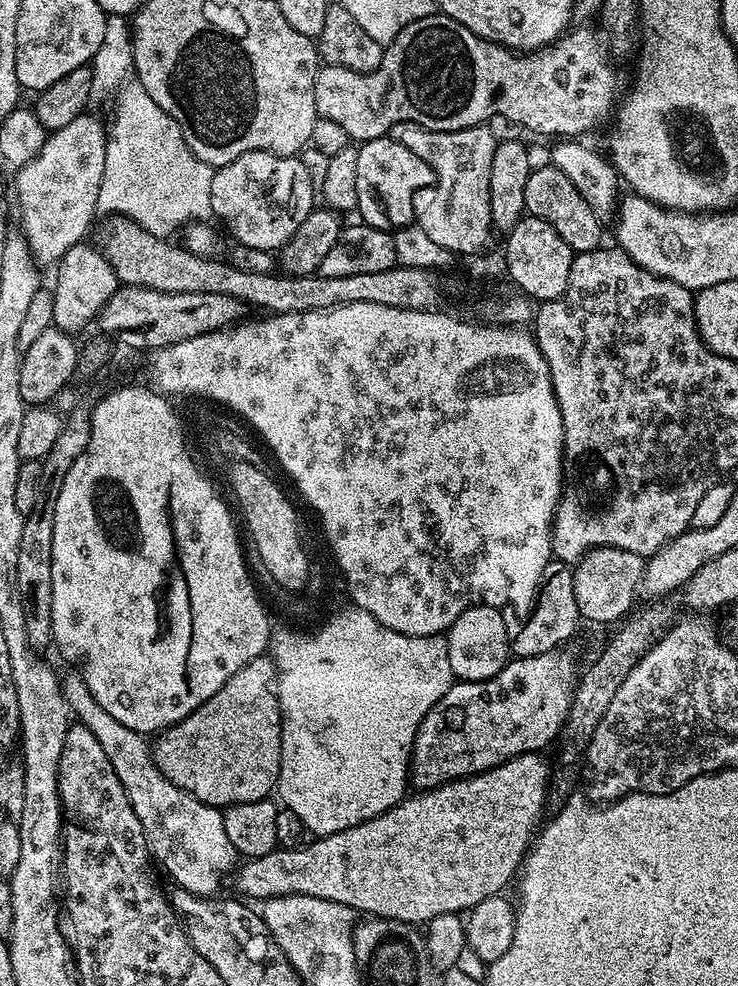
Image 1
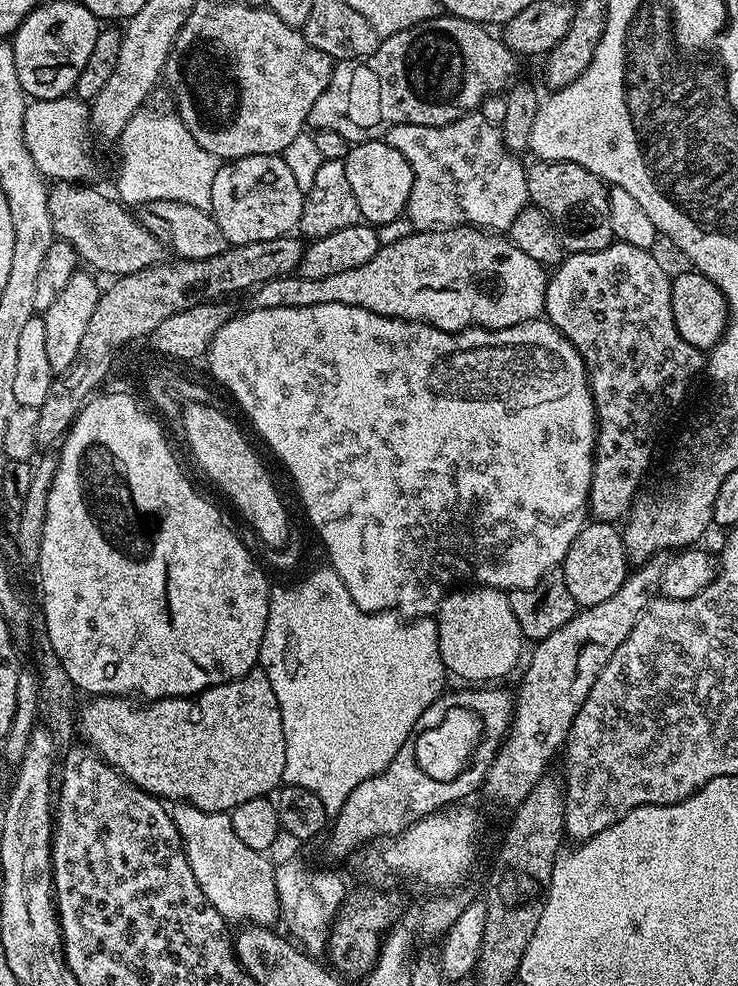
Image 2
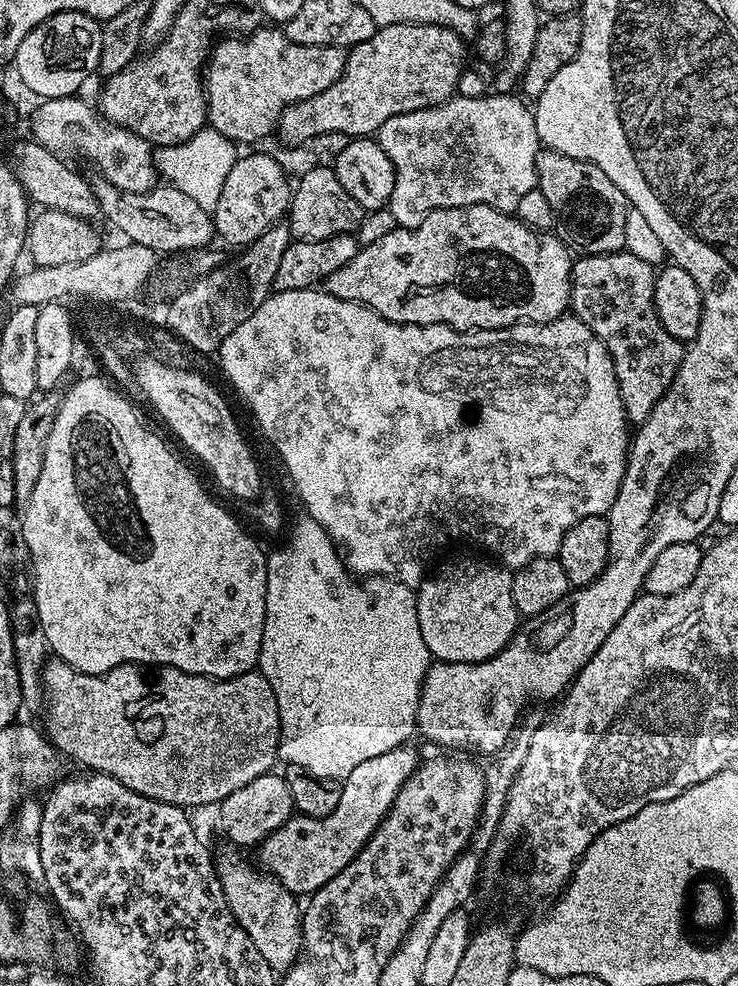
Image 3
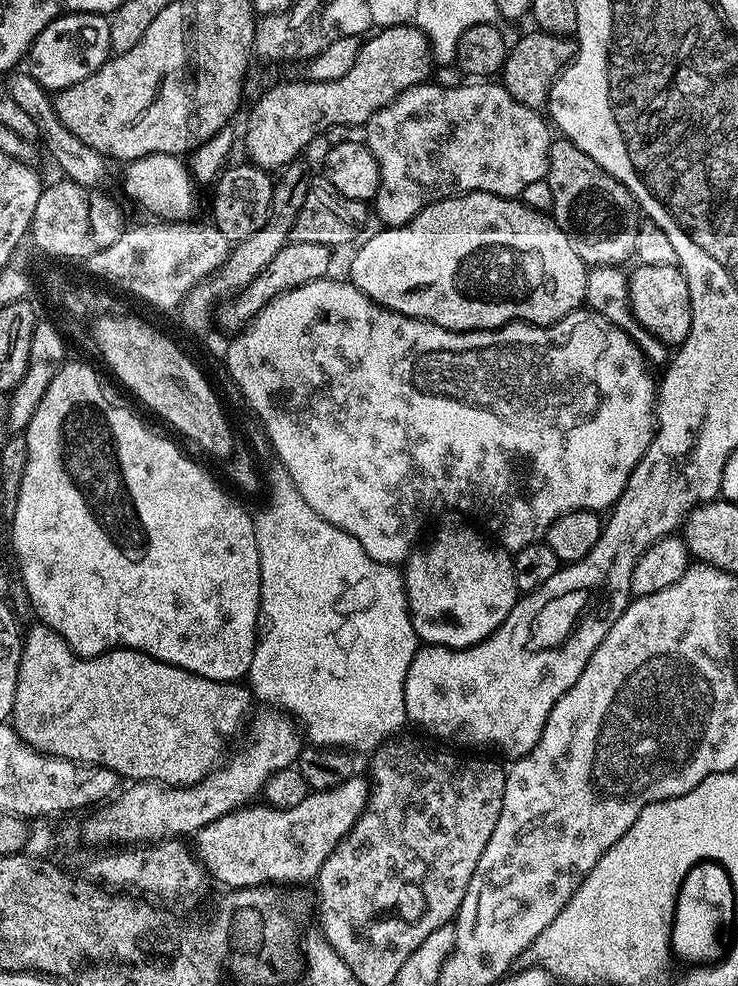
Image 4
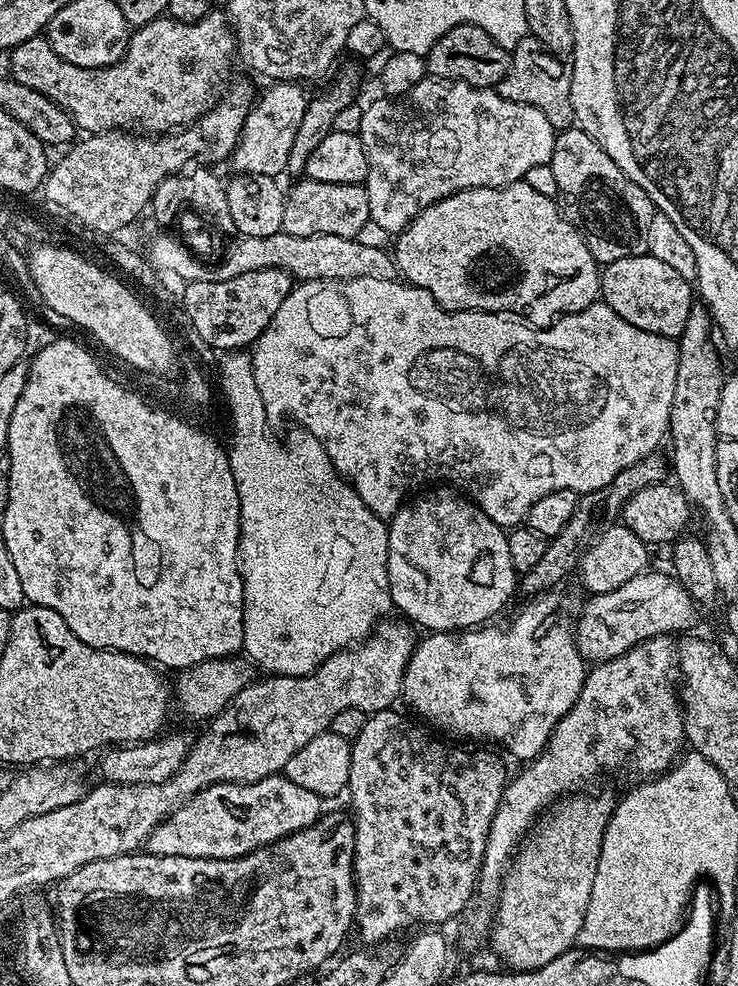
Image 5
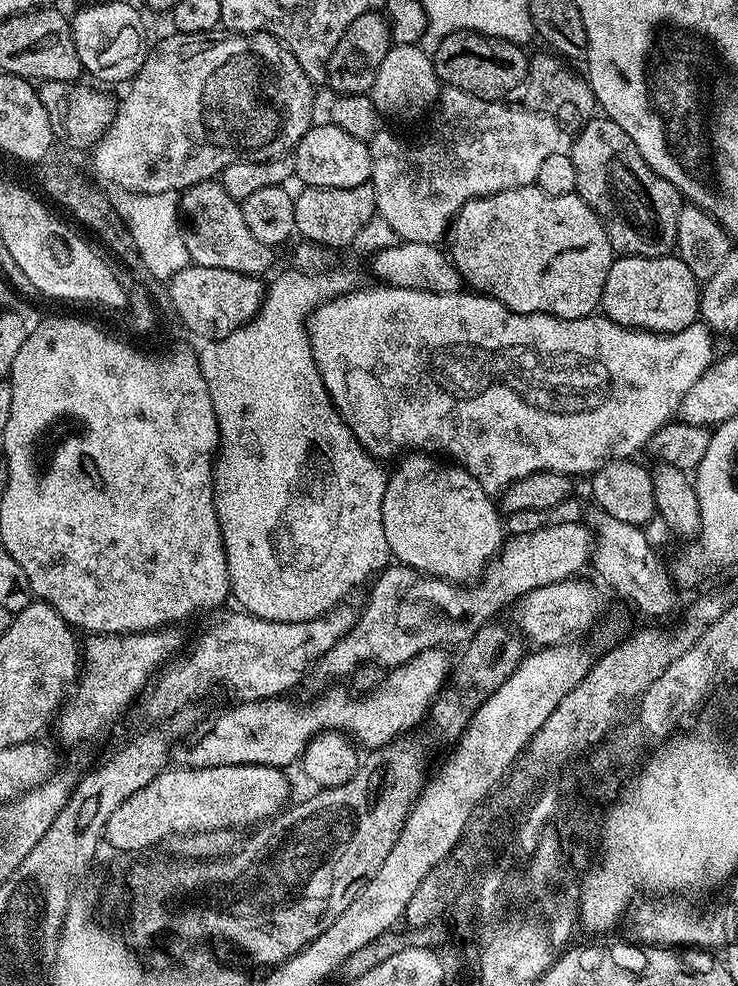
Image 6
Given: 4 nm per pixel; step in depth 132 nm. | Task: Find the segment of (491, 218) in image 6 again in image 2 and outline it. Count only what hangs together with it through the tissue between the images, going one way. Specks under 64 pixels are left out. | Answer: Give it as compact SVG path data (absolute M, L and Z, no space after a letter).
M437 228L416 230L393 244L383 245L370 262L330 278L302 278L299 274L274 278L251 293L252 308L301 308L319 304L345 304L370 310L379 316L414 320L443 332L463 332L465 328L509 328L535 320L543 313L550 276L545 265L522 254L507 235L483 228Z

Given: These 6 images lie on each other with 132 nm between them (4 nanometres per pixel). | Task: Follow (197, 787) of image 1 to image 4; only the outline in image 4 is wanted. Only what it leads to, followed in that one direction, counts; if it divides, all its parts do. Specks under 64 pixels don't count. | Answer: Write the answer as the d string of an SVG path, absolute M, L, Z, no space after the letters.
M39 622L33 623L33 625L33 628L29 632L27 629L22 636L18 686L14 690L14 698L12 699L10 723L16 729L16 733L36 752L44 752L47 756L74 760L77 764L97 764L103 768L114 770L128 782L155 780L173 786L196 784L197 781L204 779L209 772L217 767L218 761L221 759L221 757L219 758L220 751L224 748L224 740L230 739L239 730L240 723L242 723L242 728L246 717L249 715L248 700L250 701L250 692L243 683L211 680L210 678L195 676L184 668L155 660L150 654L139 652L137 648L114 648L100 656L79 656L54 630L50 630L45 624Z

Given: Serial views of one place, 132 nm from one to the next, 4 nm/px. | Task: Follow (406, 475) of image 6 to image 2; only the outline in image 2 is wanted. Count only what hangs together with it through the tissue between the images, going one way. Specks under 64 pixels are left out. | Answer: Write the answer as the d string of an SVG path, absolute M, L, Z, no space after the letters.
M464 586L449 591L436 609L434 619L444 667L451 675L453 672L468 680L464 682L500 682L515 670L516 663L517 668L521 663L520 651L526 647L526 641L514 610L510 610L508 593L499 588Z

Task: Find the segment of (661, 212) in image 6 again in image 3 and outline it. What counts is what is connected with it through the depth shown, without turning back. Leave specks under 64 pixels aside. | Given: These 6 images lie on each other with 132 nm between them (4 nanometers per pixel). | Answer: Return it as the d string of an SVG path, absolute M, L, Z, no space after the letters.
M541 147L536 159L536 187L550 201L556 215L555 235L569 249L585 256L597 256L624 248L626 214L630 205L622 190L618 190L596 164Z

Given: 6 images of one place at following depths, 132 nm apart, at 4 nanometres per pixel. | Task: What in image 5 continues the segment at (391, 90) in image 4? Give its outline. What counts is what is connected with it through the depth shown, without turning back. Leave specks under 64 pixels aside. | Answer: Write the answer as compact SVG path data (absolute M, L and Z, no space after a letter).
M272 82L264 93L248 109L248 117L240 131L240 141L231 154L232 172L250 176L281 175L288 167L290 149L294 146L294 134L304 117L305 85L300 82Z

